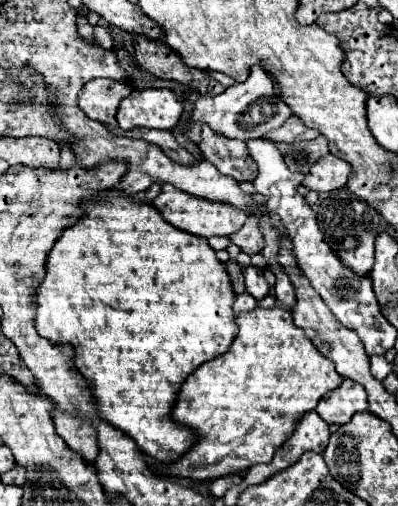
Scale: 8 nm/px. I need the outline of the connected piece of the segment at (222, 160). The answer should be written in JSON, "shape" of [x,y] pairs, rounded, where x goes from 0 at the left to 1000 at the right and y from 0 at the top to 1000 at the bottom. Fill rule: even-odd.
{"shape":[[[508,261],[508,281],[497,285],[513,312],[538,324],[558,344],[588,352],[593,360],[633,360],[643,352],[648,328],[638,328],[623,308],[623,292],[603,277],[568,277],[528,261]]]}

